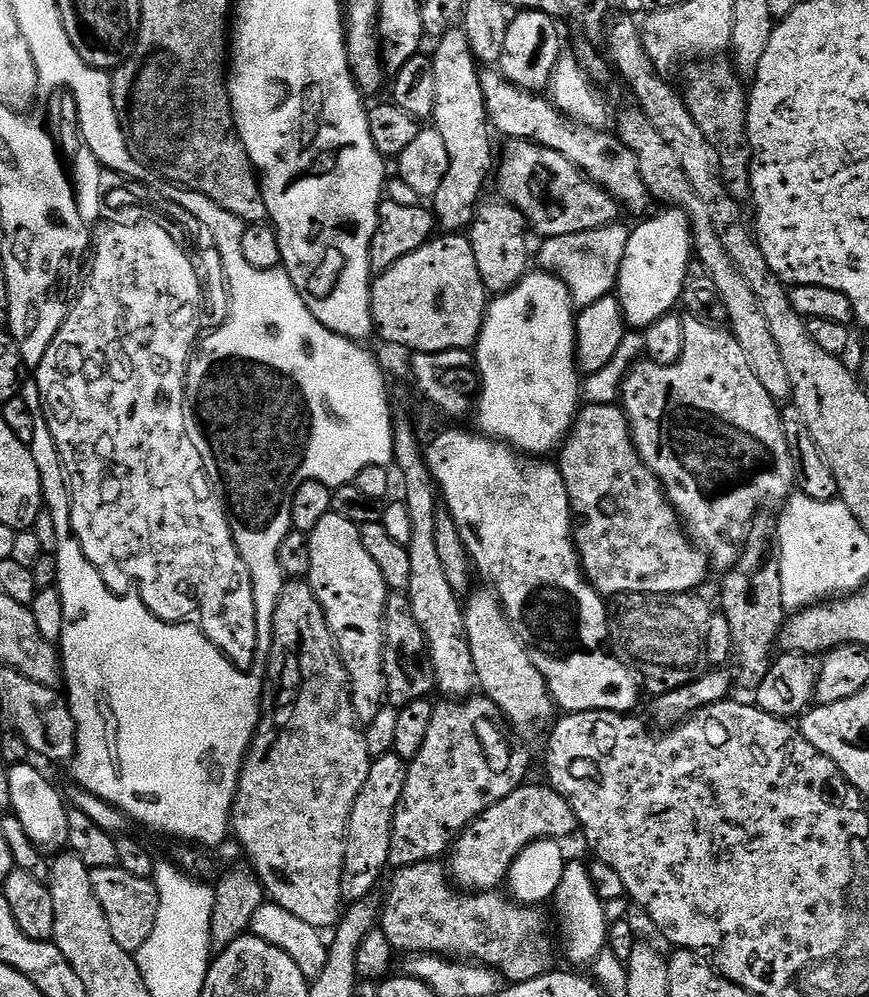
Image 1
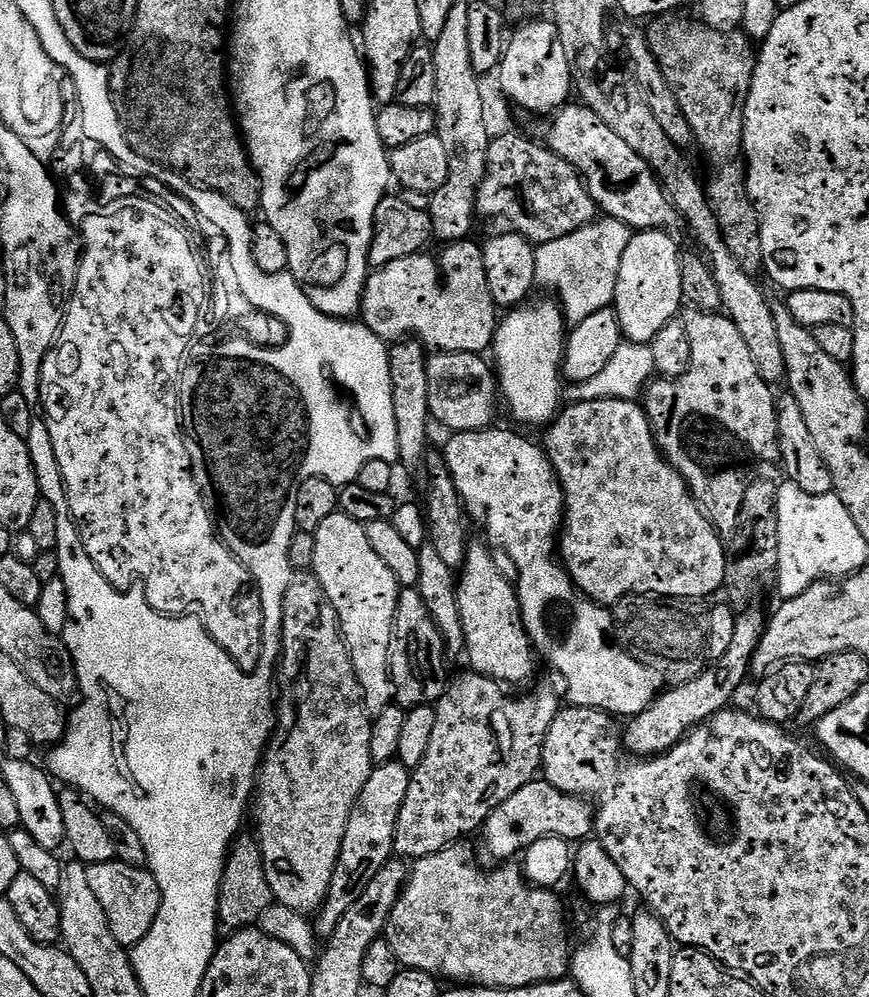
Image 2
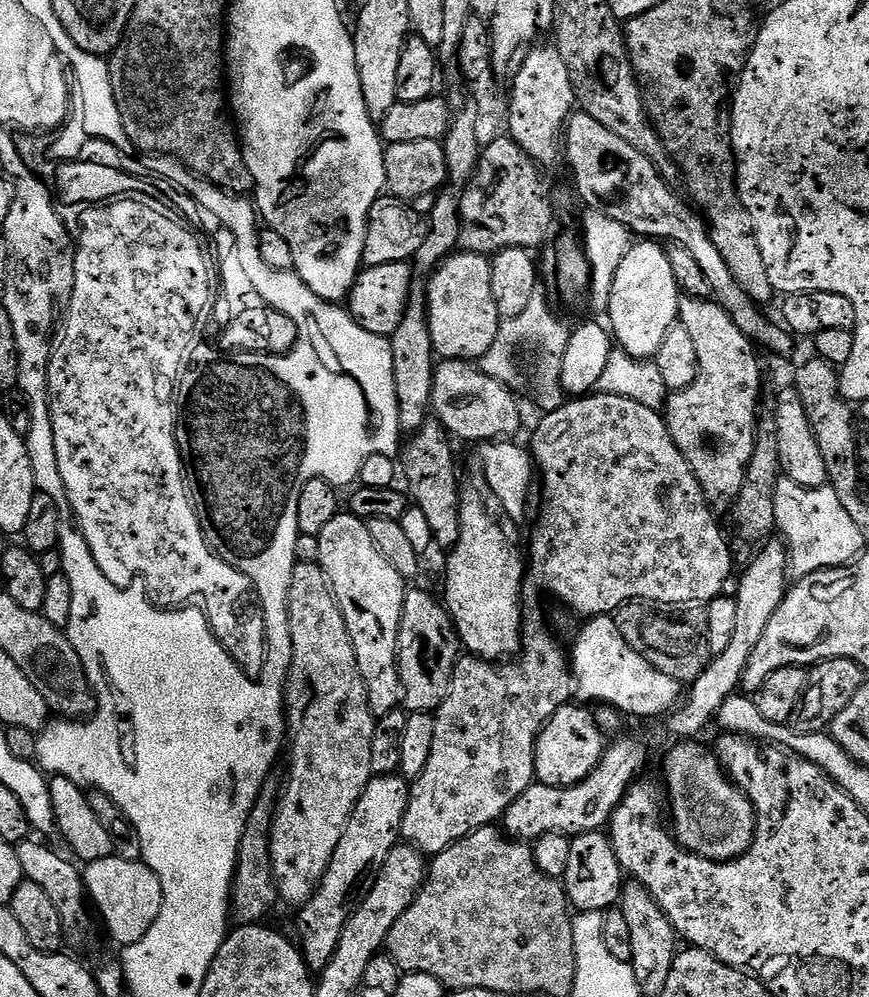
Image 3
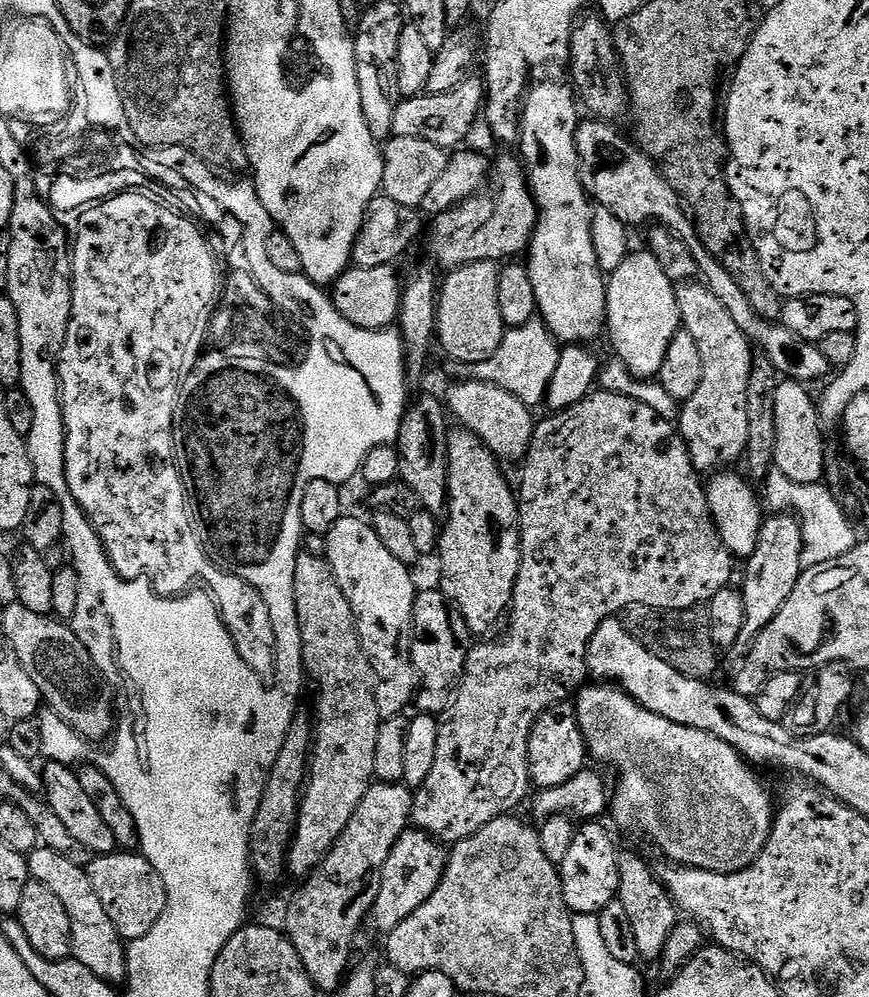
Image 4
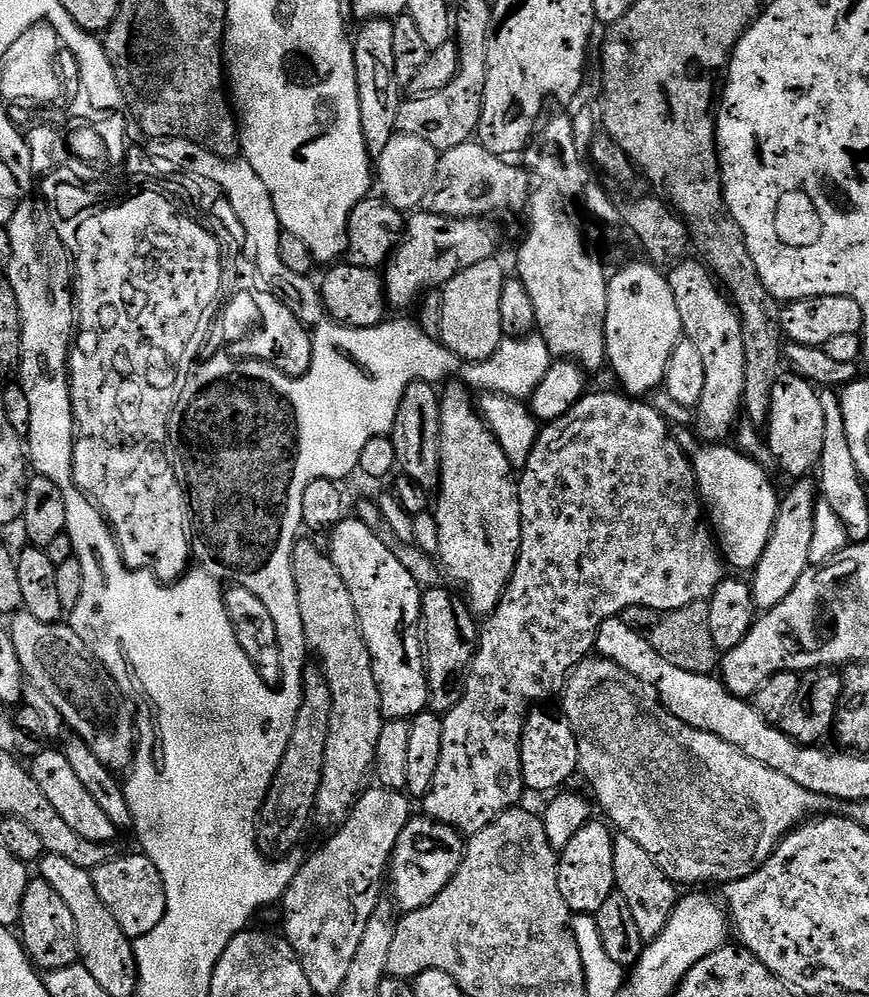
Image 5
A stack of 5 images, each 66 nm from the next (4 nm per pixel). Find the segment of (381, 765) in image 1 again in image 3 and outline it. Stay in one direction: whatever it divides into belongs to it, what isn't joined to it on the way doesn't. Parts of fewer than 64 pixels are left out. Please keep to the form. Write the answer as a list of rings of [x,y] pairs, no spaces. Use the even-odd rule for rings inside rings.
[[[399,774],[373,775],[372,781],[369,782],[362,794],[362,798],[358,798],[358,802],[354,806],[352,816],[344,828],[342,842],[338,842],[338,850],[334,850],[334,858],[330,858],[330,866],[326,870],[322,882],[316,887],[316,893],[299,909],[300,917],[296,920],[297,926],[300,927],[298,947],[313,973],[323,972],[332,963],[337,950],[340,948],[340,939],[344,933],[344,928],[348,925],[348,919],[352,917],[354,906],[359,905],[370,881],[386,862],[390,850],[396,847],[401,839],[400,827],[402,826],[402,818],[406,814],[409,791],[409,781]]]

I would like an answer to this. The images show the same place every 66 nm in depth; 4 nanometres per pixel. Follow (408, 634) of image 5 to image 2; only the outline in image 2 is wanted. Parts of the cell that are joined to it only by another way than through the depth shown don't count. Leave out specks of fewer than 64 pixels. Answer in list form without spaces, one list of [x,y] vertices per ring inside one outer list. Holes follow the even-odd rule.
[[[339,510],[330,514],[330,518],[325,518],[314,534],[314,562],[310,571],[318,578],[318,582],[322,582],[322,590],[330,606],[334,606],[340,634],[348,647],[364,704],[372,714],[386,710],[394,704],[388,659],[394,614],[400,597],[399,582],[394,574],[390,574],[378,554],[374,554],[374,549],[366,539],[364,525],[354,522],[354,518]]]

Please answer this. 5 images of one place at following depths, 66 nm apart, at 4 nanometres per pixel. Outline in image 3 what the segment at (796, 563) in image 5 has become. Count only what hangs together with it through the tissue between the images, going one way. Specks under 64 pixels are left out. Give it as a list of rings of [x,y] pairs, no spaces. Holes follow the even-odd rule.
[[[772,538],[755,553],[752,565],[744,572],[740,585],[734,591],[734,599],[738,606],[737,620],[734,625],[734,635],[722,654],[712,657],[712,661],[702,670],[697,680],[691,681],[689,690],[682,703],[675,710],[667,713],[663,721],[664,728],[673,736],[673,741],[688,742],[696,736],[708,723],[715,721],[720,714],[722,702],[726,698],[737,695],[742,688],[742,674],[746,670],[746,662],[750,662],[750,654],[754,654],[754,646],[758,646],[762,633],[766,631],[770,618],[774,618],[774,610],[788,595],[790,587],[790,571],[788,549],[785,541]]]

